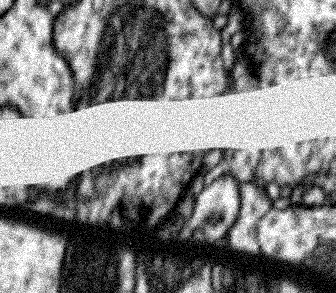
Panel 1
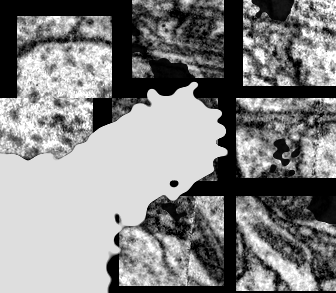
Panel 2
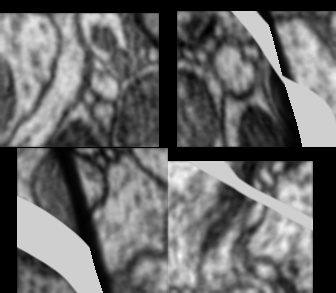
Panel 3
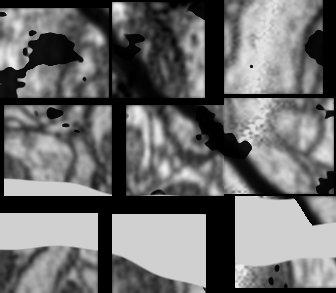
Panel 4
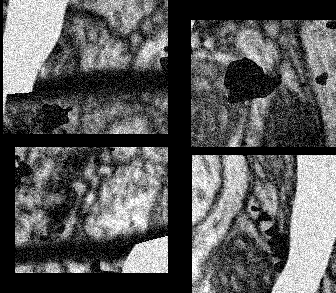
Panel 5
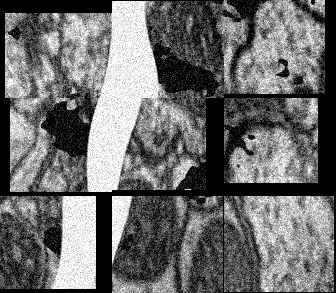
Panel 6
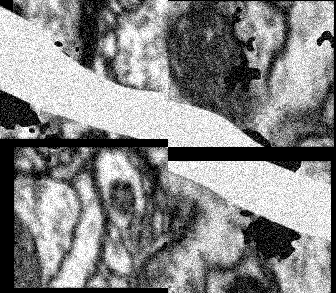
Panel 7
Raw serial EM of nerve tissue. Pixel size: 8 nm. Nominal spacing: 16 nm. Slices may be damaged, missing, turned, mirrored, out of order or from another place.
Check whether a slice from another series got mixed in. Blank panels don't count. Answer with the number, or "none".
2

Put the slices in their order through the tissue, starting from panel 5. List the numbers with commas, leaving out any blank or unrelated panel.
5, 1, 3, 7, 6, 4

